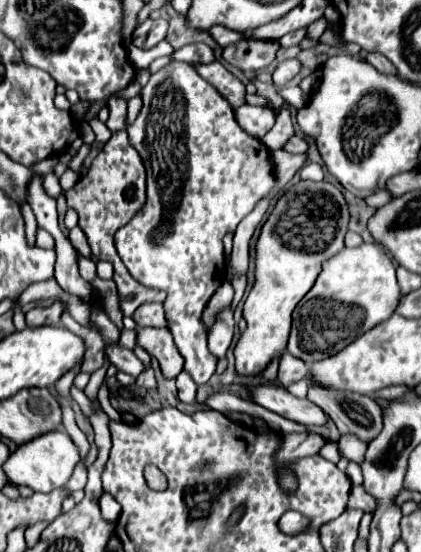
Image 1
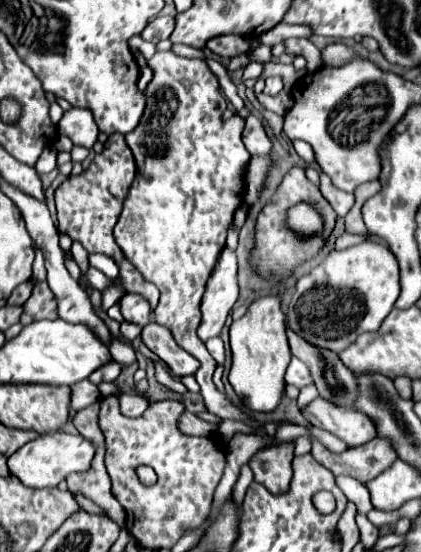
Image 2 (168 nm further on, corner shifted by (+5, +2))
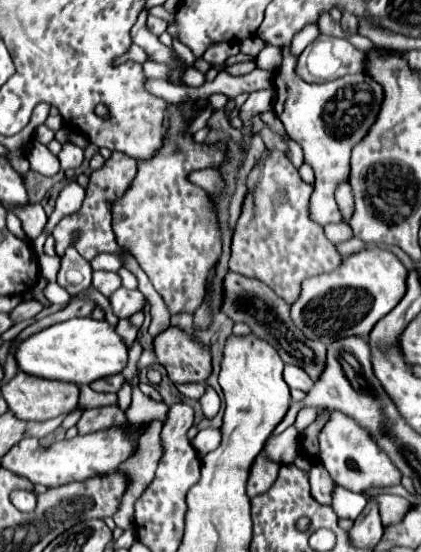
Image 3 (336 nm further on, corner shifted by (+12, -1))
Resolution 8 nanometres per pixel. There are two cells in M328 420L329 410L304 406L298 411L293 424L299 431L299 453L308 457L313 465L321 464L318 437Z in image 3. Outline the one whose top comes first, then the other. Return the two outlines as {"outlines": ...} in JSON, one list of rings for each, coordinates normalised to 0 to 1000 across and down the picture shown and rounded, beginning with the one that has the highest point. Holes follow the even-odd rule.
{"outlines":[[[[722,736],[713,739],[701,759],[701,766],[696,768],[701,770],[703,779],[708,779],[710,783],[720,781],[724,772],[736,770],[736,766],[746,763],[746,757],[751,757],[751,750],[751,737]]],[[[753,743],[746,763],[736,770],[724,772],[720,781],[710,783],[710,808],[715,813],[710,821],[717,821],[722,828],[732,828],[743,842],[762,841],[755,792],[779,761],[781,743]]]]}

